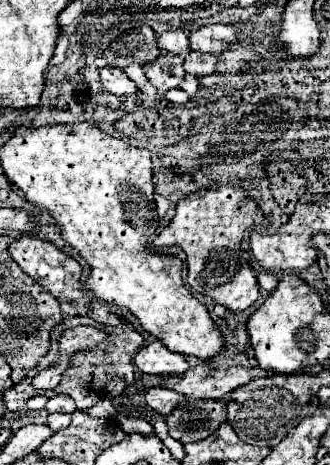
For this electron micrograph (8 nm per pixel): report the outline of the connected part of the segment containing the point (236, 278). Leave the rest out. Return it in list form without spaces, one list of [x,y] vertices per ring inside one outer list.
[[[218,186],[214,190],[204,192],[202,196],[194,194],[180,200],[176,206],[176,216],[154,242],[156,246],[180,246],[186,252],[186,260],[188,260],[188,284],[202,296],[208,298],[210,294],[210,298],[216,304],[226,306],[234,314],[240,314],[260,298],[256,276],[252,274],[252,266],[244,258],[244,250],[242,250],[242,240],[254,230],[254,220],[264,220],[264,216],[258,214],[256,204],[250,198],[246,198],[246,194],[240,188]]]

